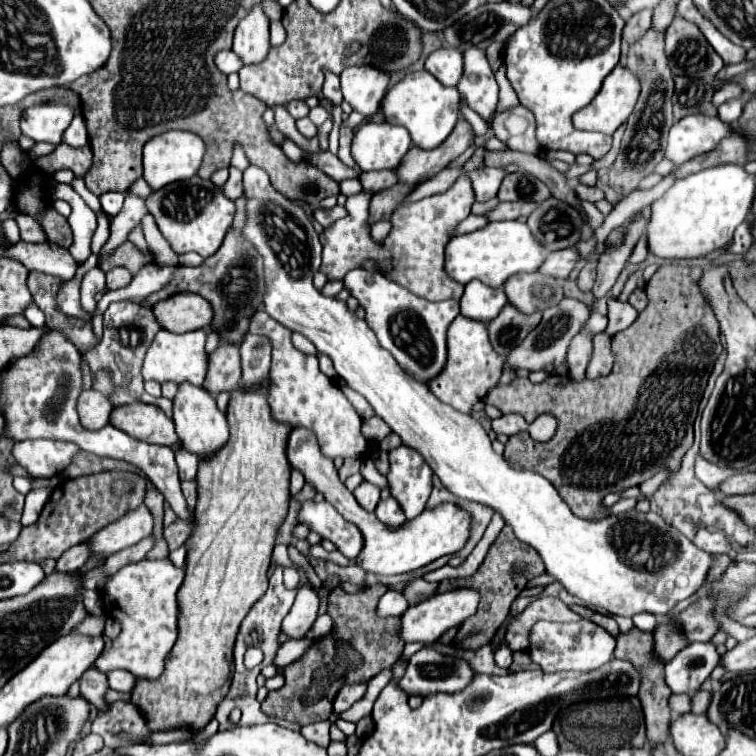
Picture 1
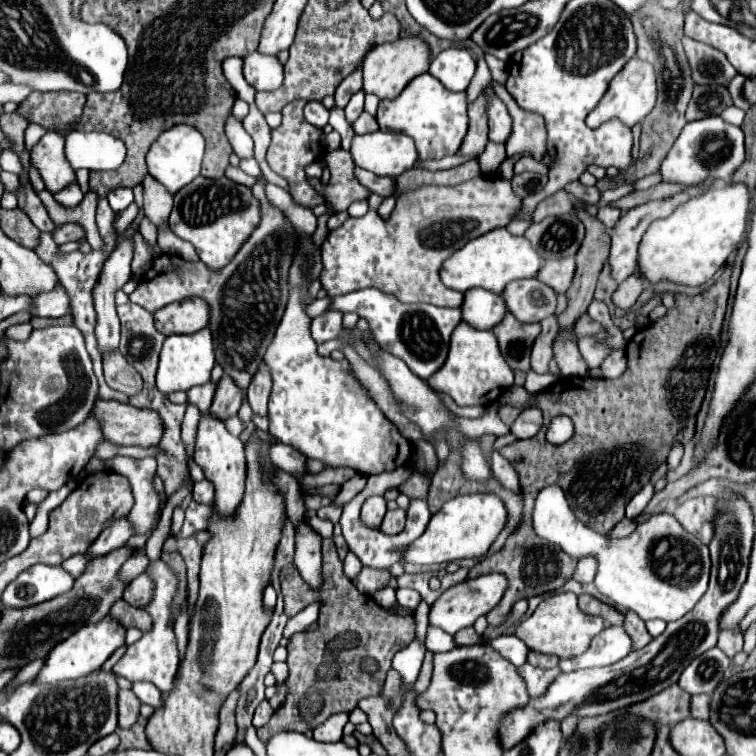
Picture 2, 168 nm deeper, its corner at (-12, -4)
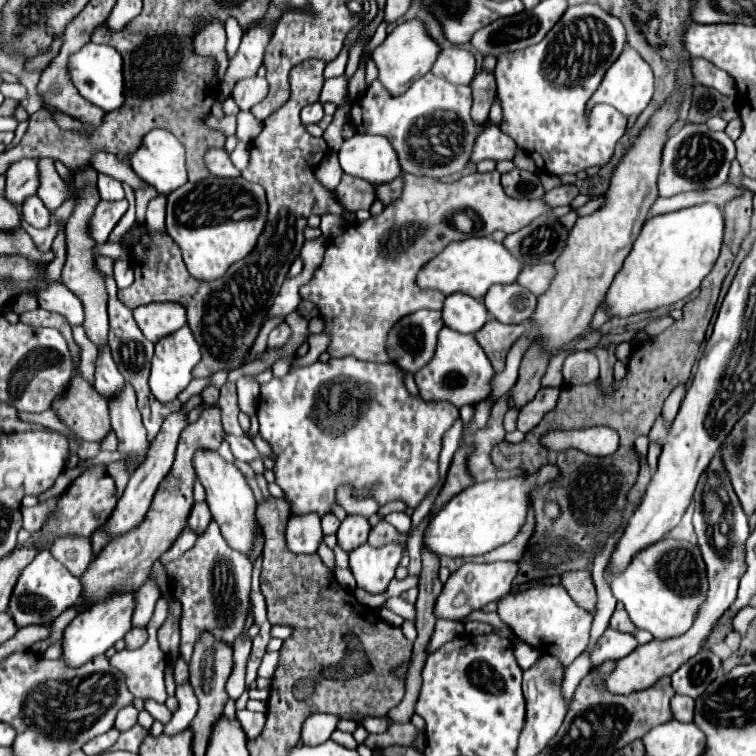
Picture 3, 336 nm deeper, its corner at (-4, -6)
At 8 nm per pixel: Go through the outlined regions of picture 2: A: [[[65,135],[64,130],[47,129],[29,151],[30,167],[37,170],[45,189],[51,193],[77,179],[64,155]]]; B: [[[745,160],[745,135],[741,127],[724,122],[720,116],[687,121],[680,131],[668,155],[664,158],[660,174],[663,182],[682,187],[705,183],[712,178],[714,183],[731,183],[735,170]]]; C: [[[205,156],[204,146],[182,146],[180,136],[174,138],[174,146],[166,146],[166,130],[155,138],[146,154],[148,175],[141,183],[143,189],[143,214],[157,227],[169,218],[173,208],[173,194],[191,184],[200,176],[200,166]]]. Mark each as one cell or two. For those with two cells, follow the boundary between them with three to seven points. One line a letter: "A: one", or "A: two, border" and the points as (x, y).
A: one
B: one
C: two, border (148, 175), (157, 179), (172, 195)

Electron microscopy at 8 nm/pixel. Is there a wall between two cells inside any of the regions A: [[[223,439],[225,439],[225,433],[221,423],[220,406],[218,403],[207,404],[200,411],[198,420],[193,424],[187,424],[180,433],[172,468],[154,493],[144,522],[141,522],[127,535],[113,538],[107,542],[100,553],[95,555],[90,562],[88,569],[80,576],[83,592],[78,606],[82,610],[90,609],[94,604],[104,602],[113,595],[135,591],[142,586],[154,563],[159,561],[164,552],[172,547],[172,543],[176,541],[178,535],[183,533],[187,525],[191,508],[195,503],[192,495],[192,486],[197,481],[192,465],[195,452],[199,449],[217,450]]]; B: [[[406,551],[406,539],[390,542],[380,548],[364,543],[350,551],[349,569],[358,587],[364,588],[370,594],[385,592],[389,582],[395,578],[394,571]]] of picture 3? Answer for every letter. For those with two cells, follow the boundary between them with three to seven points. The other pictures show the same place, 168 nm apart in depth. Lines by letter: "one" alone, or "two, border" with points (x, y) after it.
A: one
B: one

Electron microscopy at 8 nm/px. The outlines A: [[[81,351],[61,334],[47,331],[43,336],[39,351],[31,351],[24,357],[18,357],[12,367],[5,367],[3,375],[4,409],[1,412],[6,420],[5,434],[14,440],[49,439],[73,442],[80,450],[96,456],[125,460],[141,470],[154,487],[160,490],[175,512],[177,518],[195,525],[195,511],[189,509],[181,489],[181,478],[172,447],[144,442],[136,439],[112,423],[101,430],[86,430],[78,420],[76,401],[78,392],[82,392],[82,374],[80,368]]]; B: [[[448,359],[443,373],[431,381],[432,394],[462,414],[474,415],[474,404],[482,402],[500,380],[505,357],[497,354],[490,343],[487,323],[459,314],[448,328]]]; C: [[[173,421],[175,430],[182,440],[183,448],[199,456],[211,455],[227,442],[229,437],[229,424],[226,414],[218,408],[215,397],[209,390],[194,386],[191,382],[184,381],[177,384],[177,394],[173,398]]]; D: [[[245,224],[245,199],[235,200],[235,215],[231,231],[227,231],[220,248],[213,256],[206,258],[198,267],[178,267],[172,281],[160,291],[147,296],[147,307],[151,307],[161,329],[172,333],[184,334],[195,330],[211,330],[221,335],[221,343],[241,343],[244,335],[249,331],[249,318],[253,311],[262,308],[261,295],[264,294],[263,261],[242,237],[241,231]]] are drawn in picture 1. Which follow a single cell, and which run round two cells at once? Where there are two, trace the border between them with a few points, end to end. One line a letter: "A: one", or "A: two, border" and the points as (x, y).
A: one
B: one
C: one
D: two, border (152, 307), (169, 295), (183, 291), (198, 293), (213, 310), (210, 329)

